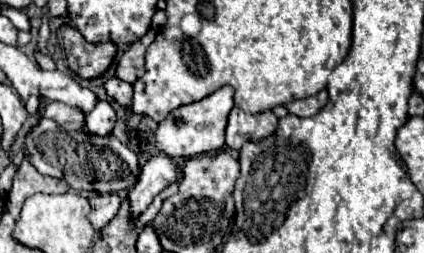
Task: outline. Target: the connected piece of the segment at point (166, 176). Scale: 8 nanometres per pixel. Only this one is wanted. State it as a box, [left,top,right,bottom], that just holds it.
[129,153,181,219]

